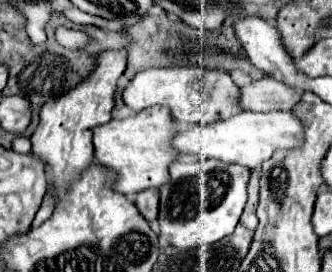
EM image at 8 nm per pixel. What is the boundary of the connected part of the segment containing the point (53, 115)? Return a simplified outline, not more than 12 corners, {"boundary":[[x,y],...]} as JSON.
{"boundary":[[126,50],[40,108],[32,152],[60,196],[92,164]]}

